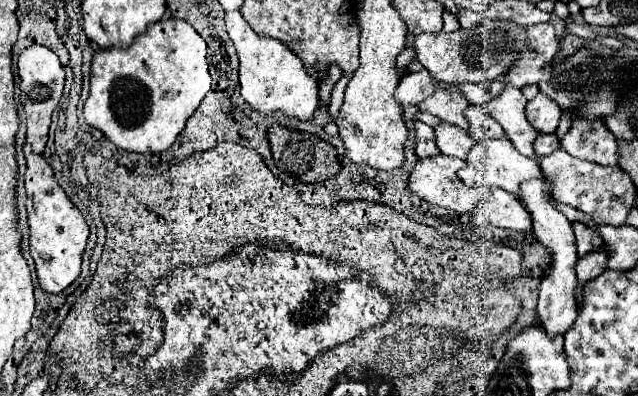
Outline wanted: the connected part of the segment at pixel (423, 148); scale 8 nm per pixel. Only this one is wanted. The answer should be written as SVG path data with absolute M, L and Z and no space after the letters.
M415 121L415 153L417 153L417 157L439 153L439 149L435 147L433 127L429 127L421 121Z

